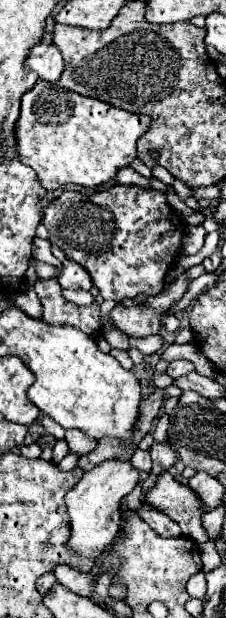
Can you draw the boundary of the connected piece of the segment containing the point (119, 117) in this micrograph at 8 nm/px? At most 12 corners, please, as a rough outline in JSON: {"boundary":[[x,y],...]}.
{"boundary":[[38,81],[20,161],[48,191],[134,161],[148,115]]}

